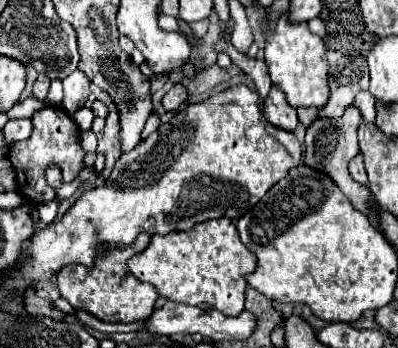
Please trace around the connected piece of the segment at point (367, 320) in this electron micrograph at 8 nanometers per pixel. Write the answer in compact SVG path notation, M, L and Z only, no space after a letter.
M367 311L363 313L363 317L359 317L359 321L353 323L355 329L379 329L377 321L375 321L375 313L373 311Z

